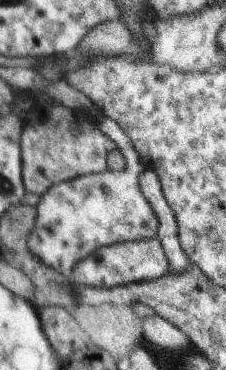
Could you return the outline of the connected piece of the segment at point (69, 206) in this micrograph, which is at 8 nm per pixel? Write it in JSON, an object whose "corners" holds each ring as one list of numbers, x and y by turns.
{"corners":[[93,108,91,114,96,118,96,123,102,131,120,145,121,152,126,158,127,168,123,172,107,170,102,173,93,173,75,177,73,182,63,182,62,185,54,186,41,196,37,204,38,217,36,228,30,236,30,249,47,266,58,270,73,281,74,266,82,261,88,254,94,253,102,246,115,245,122,242,149,240,158,235,160,220,154,206,147,200,140,185,140,174,145,170,142,159,134,142,125,134,120,124,111,120,101,112,101,108]]}

